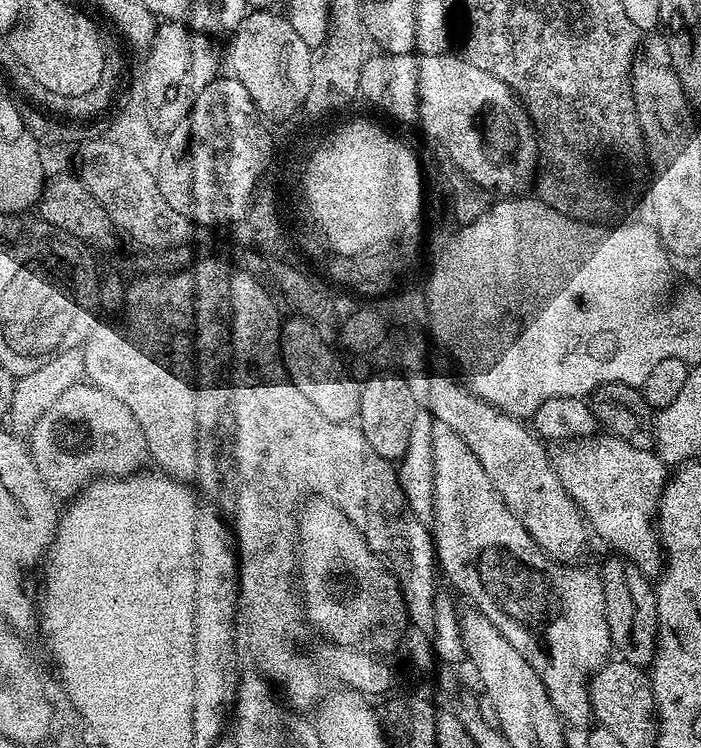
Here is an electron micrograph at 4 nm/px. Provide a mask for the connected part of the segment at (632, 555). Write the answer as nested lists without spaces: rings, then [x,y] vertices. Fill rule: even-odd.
[[[593,434],[578,440],[561,440],[550,448],[552,465],[570,498],[588,521],[591,531],[596,532],[612,547],[613,553],[634,562],[644,576],[657,577],[663,571],[664,555],[660,546],[655,517],[660,498],[668,481],[668,468],[655,451],[637,450],[630,442],[611,434]]]

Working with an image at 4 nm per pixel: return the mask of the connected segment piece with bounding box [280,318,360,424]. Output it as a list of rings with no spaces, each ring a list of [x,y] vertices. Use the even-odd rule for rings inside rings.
[[[288,318],[283,321],[280,333],[280,351],[284,362],[284,369],[288,377],[302,390],[303,396],[309,400],[320,413],[322,418],[330,418],[335,424],[347,424],[355,421],[360,415],[360,384],[348,375],[342,367],[342,360],[332,353],[332,348],[323,340],[321,333],[308,320],[303,318]]]

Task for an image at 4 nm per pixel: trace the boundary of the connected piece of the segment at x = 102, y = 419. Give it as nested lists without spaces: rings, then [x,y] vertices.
[[[72,382],[30,429],[26,443],[34,466],[53,497],[78,495],[90,481],[106,476],[134,476],[150,457],[142,428],[114,394],[87,382]]]

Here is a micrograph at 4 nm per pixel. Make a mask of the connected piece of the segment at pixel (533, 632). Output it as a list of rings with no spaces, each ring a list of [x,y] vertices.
[[[417,411],[410,430],[410,446],[398,462],[398,475],[410,510],[414,510],[432,536],[443,579],[447,583],[449,580],[471,607],[486,614],[502,630],[502,638],[534,666],[534,674],[542,678],[542,686],[546,686],[550,702],[565,725],[569,729],[587,729],[594,720],[588,682],[599,668],[609,663],[608,652],[613,651],[599,571],[595,567],[565,566],[550,559],[508,509],[494,482],[490,482],[490,474],[486,474],[482,462],[474,456],[474,450],[446,422],[434,418],[434,414]]]

